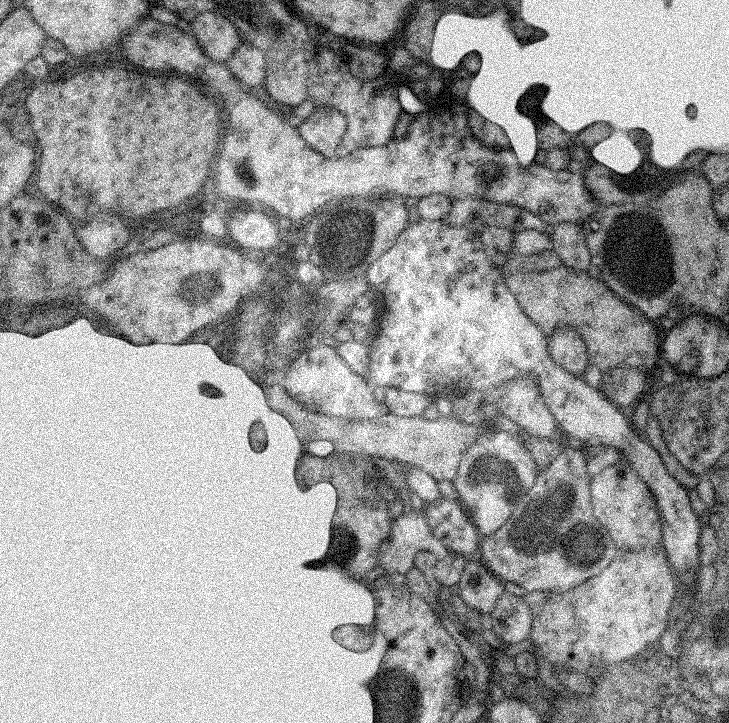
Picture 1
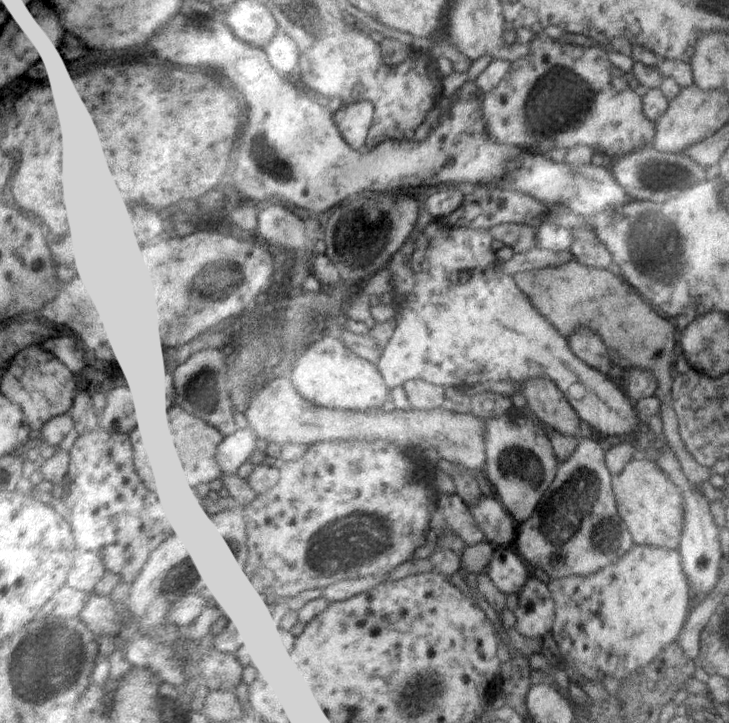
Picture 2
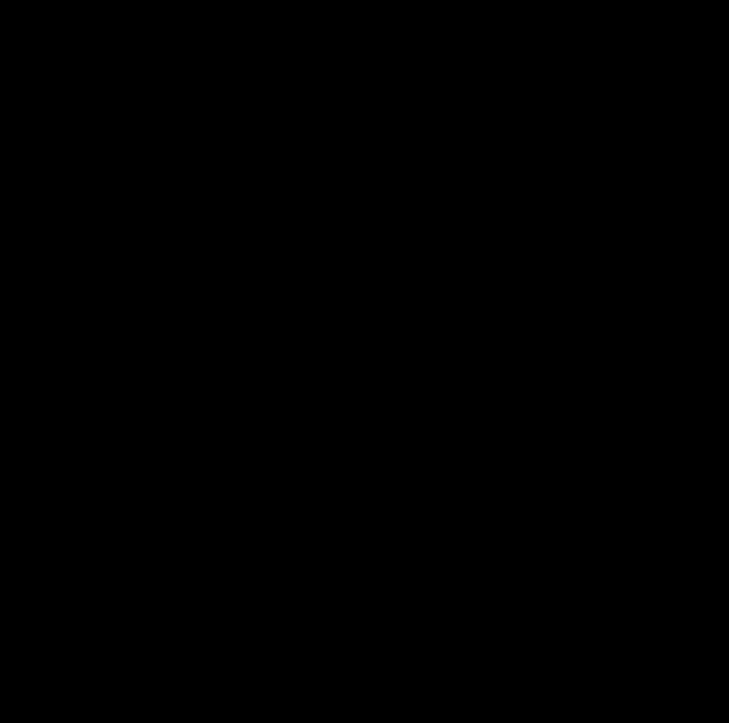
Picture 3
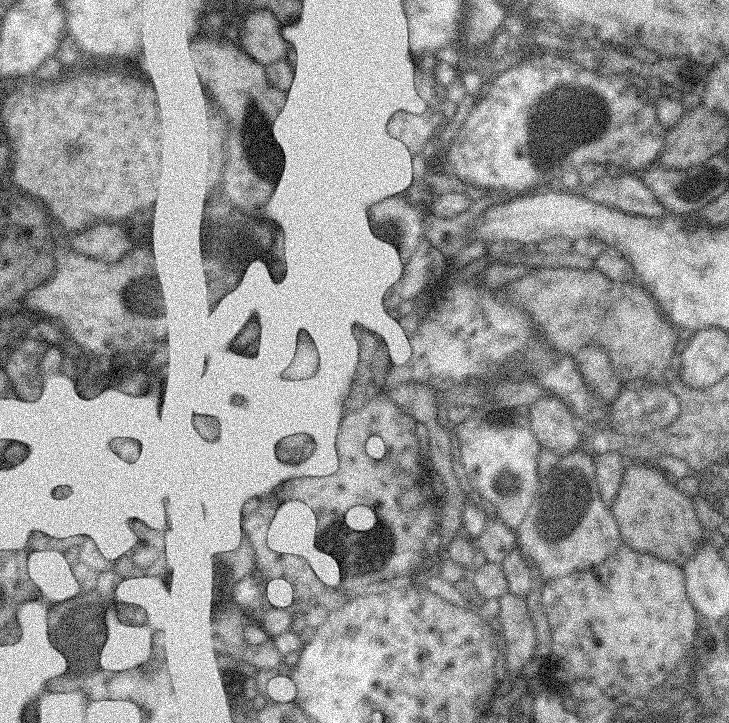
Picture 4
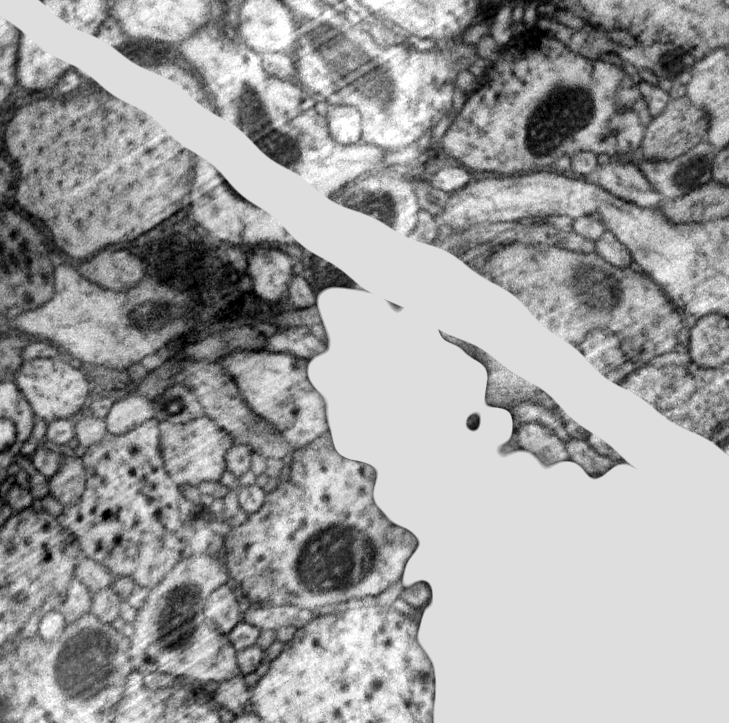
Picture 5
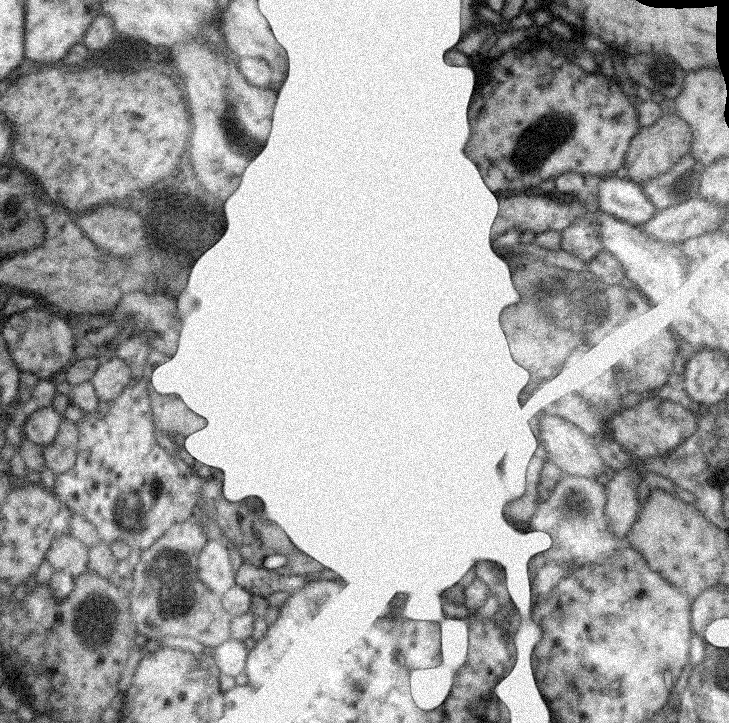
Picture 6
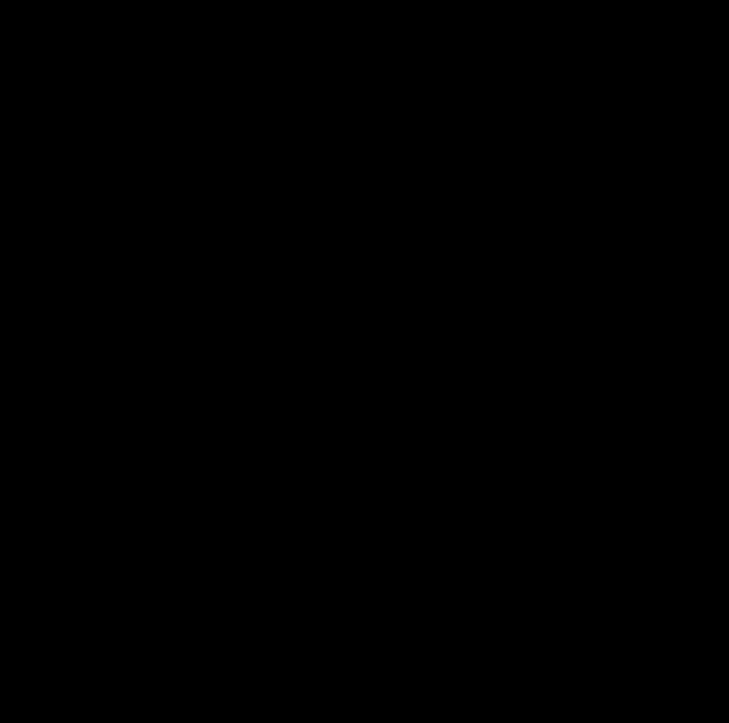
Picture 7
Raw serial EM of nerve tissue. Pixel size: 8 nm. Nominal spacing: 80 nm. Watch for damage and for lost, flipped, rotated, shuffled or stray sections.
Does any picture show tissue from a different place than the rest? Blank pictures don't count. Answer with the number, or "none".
none

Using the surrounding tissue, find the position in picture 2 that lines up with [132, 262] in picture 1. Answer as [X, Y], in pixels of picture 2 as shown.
[159, 251]

